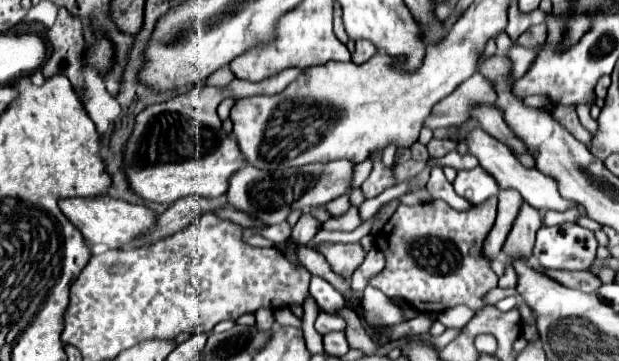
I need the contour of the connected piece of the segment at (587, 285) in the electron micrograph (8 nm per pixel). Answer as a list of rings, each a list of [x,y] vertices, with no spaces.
[[[539,266],[539,272],[549,276],[551,280],[557,280],[563,286],[577,288],[581,292],[595,292],[601,286],[601,280],[591,272],[561,272],[561,270],[549,270],[543,266]]]

